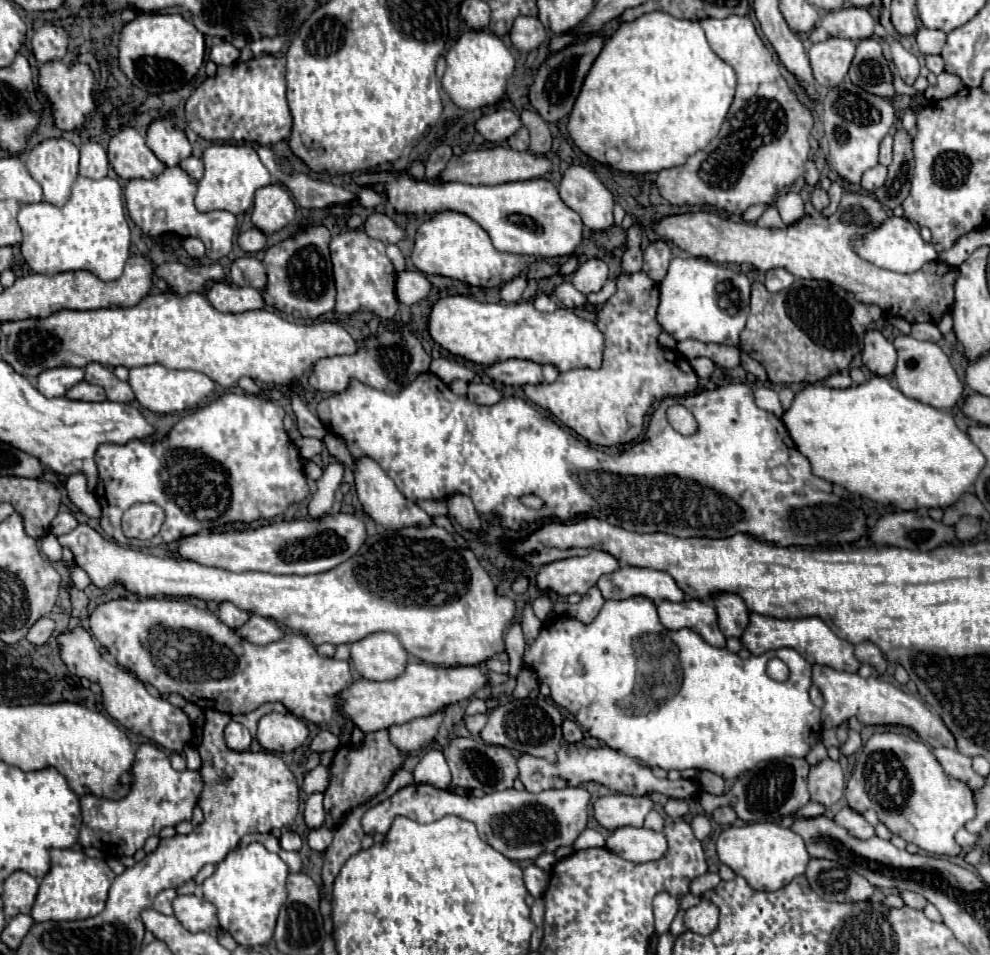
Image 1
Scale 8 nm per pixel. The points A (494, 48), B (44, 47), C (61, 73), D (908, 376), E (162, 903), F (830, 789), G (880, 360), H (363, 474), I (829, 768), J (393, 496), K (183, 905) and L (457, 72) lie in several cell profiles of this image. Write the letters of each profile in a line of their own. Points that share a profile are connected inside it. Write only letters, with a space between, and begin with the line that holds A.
A L
B
C
D
E
F I
G
H J
K

